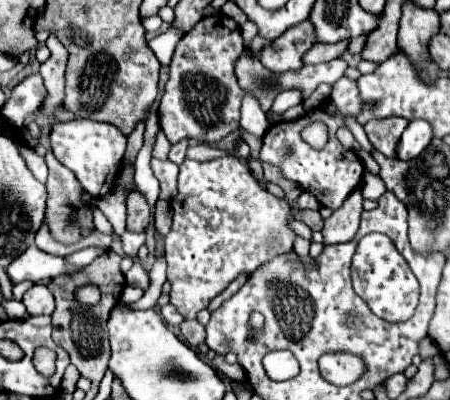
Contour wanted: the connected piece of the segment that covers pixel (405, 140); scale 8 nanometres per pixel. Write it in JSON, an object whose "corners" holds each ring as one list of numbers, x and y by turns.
{"corners":[[412,121,400,137,400,143,396,147,396,159,410,161,418,157,428,147,430,139,432,139,430,125,426,121]]}

